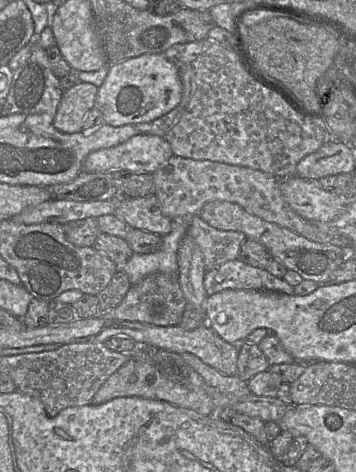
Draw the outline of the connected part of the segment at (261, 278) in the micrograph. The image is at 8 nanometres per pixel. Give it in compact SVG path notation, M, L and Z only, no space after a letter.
M239 258L207 271L204 288L208 296L227 289L268 290L295 295L294 286L283 278L272 275L266 268L250 266Z

